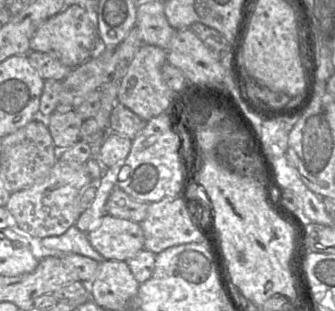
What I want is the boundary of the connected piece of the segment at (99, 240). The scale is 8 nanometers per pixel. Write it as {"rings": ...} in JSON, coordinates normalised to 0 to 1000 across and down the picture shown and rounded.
{"rings":[[[313,688],[266,746],[272,788],[316,833],[379,839],[430,801],[418,717]]]}

